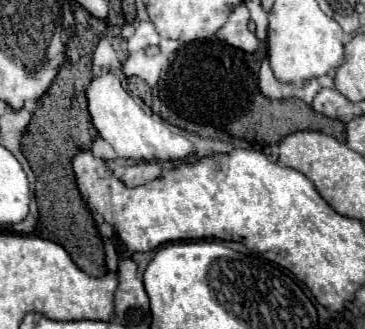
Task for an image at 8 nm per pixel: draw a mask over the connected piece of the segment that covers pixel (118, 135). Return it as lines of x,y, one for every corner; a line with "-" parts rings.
111,70
103,72
101,76
93,78
87,88
87,102
93,126
97,128
99,136
107,140
117,156
121,158
135,158
135,160
183,160
193,152
193,144
183,138
181,134
173,134
169,126
147,114
137,100
127,92
119,76

